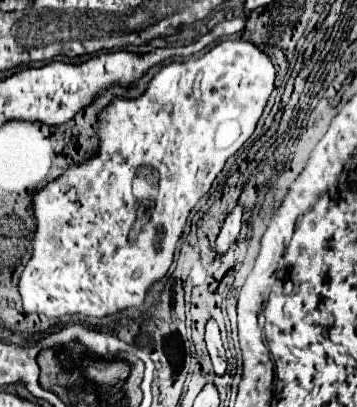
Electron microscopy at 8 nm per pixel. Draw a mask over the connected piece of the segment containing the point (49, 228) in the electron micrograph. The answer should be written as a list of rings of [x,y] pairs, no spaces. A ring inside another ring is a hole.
[[[225,40],[205,53],[203,58],[195,56],[189,60],[163,66],[149,80],[139,98],[115,98],[107,110],[97,116],[93,126],[99,140],[97,154],[81,166],[67,168],[63,176],[32,195],[31,216],[37,222],[33,254],[19,278],[19,294],[23,298],[25,312],[45,314],[49,318],[71,314],[109,318],[127,308],[143,308],[151,286],[167,274],[189,212],[201,196],[209,192],[227,158],[233,156],[255,132],[267,98],[275,86],[275,66],[271,58],[245,40]],[[139,174],[143,174],[147,184],[145,188],[151,190],[155,204],[149,214],[149,222],[143,226],[137,240],[129,242],[127,234],[141,208],[139,198],[133,194],[133,180]]]

